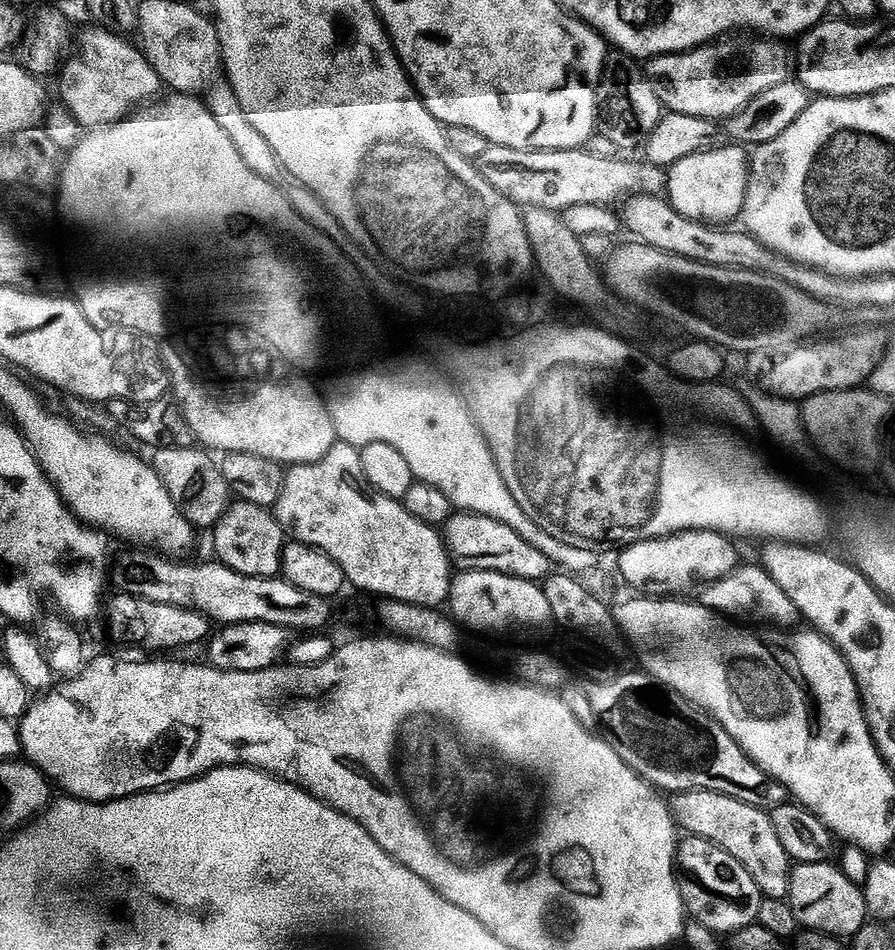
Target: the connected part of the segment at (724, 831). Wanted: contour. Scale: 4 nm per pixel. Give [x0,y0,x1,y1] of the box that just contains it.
[674,792,794,900]

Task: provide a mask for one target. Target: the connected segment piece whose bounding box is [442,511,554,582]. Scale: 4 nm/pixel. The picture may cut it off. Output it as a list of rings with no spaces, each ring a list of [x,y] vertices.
[[[461,511],[449,518],[443,525],[442,534],[451,551],[457,557],[469,560],[473,569],[482,572],[501,572],[507,576],[517,576],[523,580],[543,582],[553,571],[554,560],[536,548],[511,524],[503,524],[489,516],[477,512]]]

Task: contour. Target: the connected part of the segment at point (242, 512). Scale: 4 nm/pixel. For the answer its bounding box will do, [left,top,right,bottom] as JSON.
[211,502,286,578]

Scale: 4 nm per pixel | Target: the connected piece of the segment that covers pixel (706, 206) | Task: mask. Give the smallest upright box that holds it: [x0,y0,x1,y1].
[666,147,750,226]

